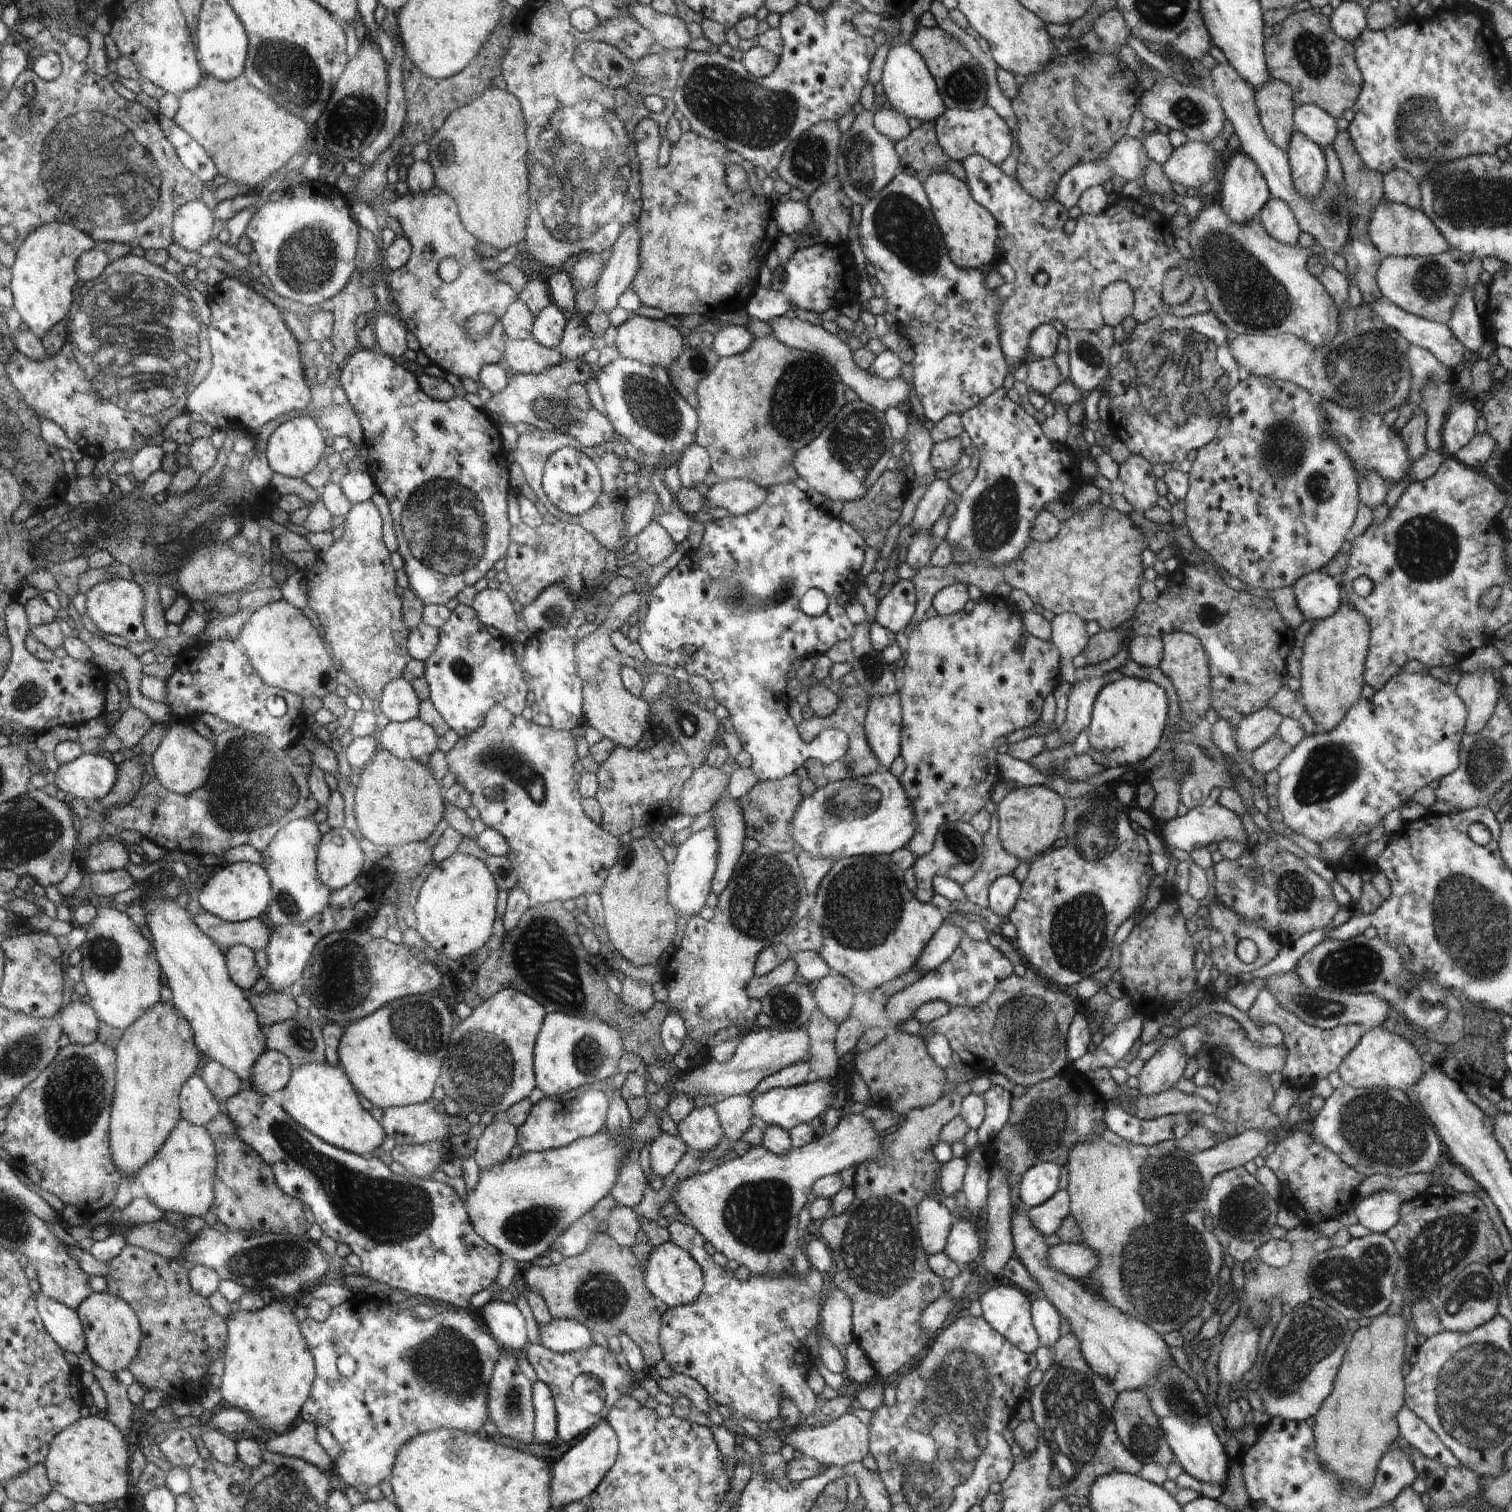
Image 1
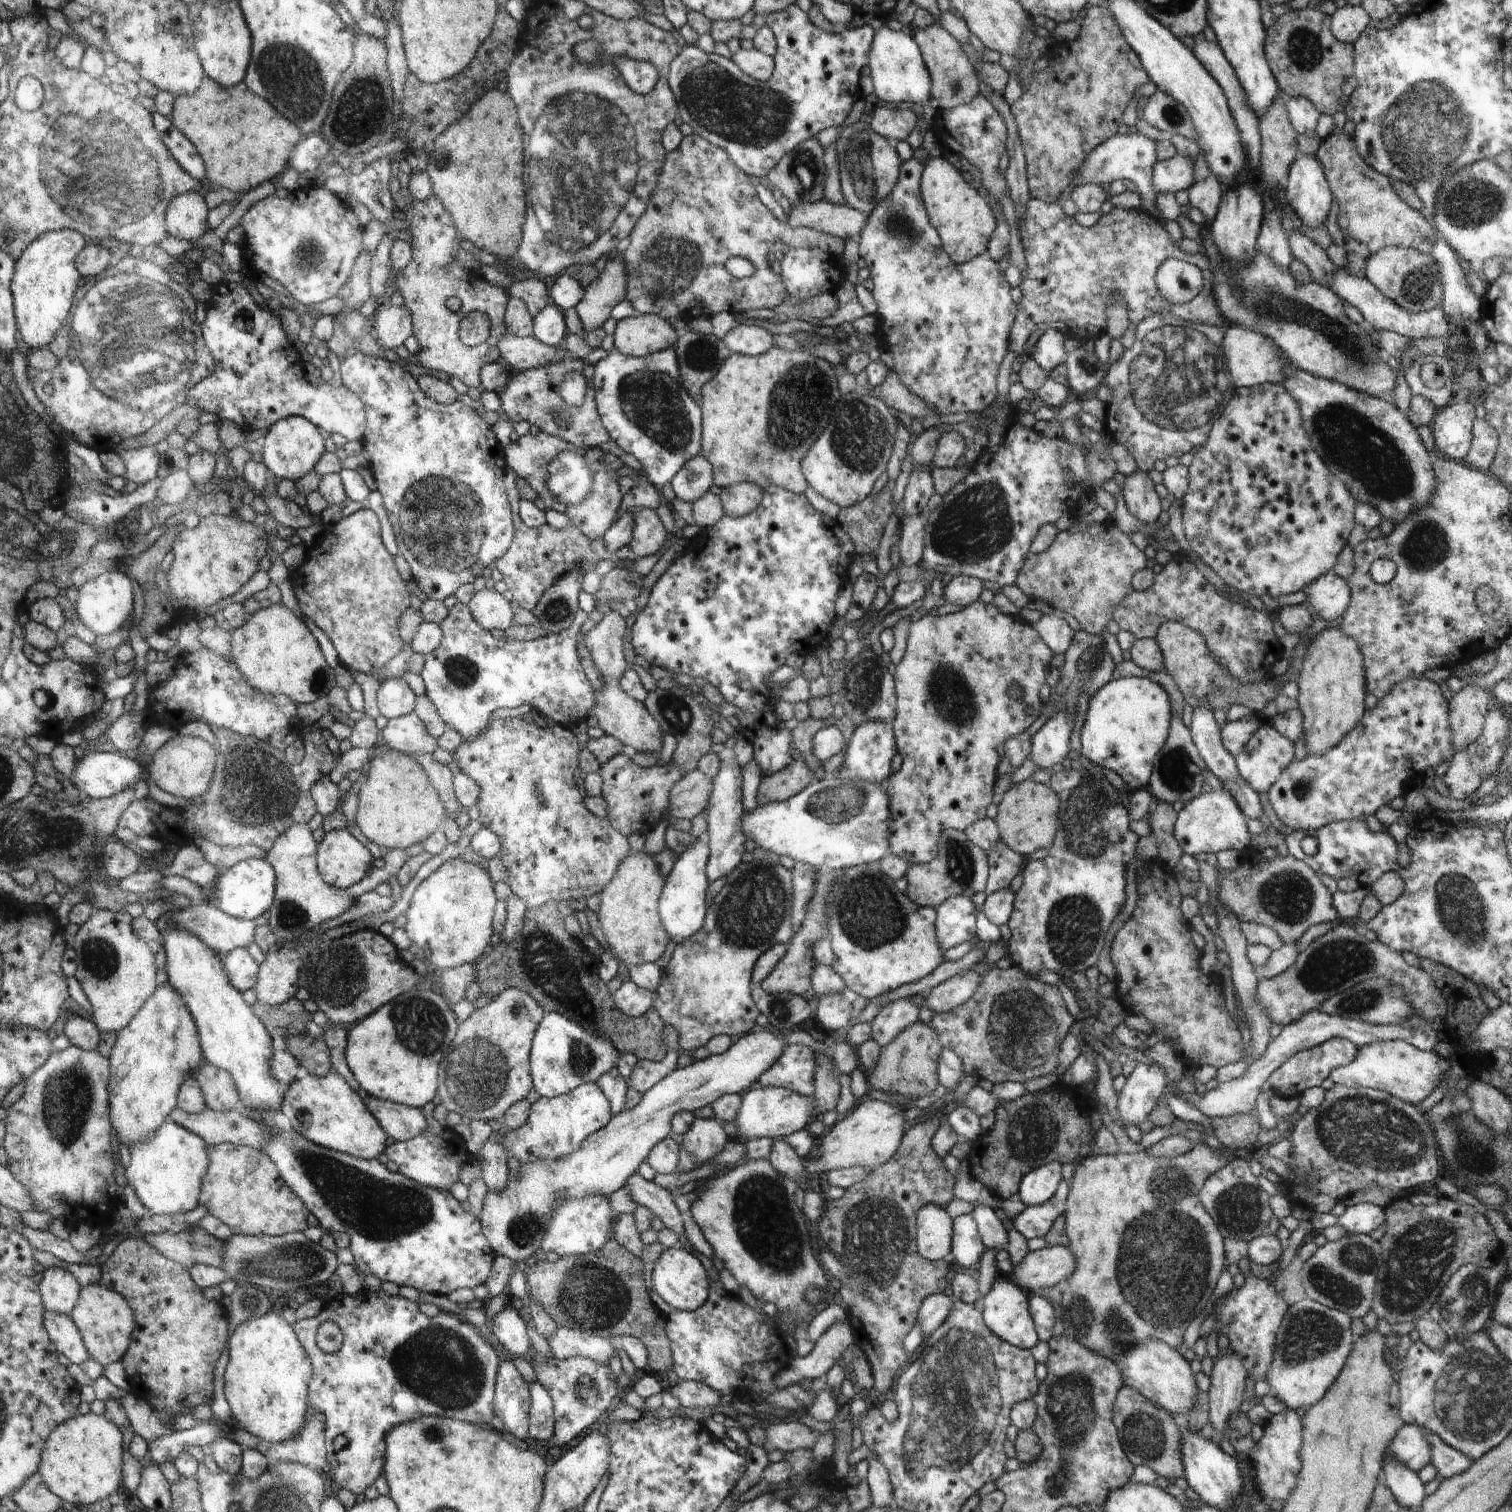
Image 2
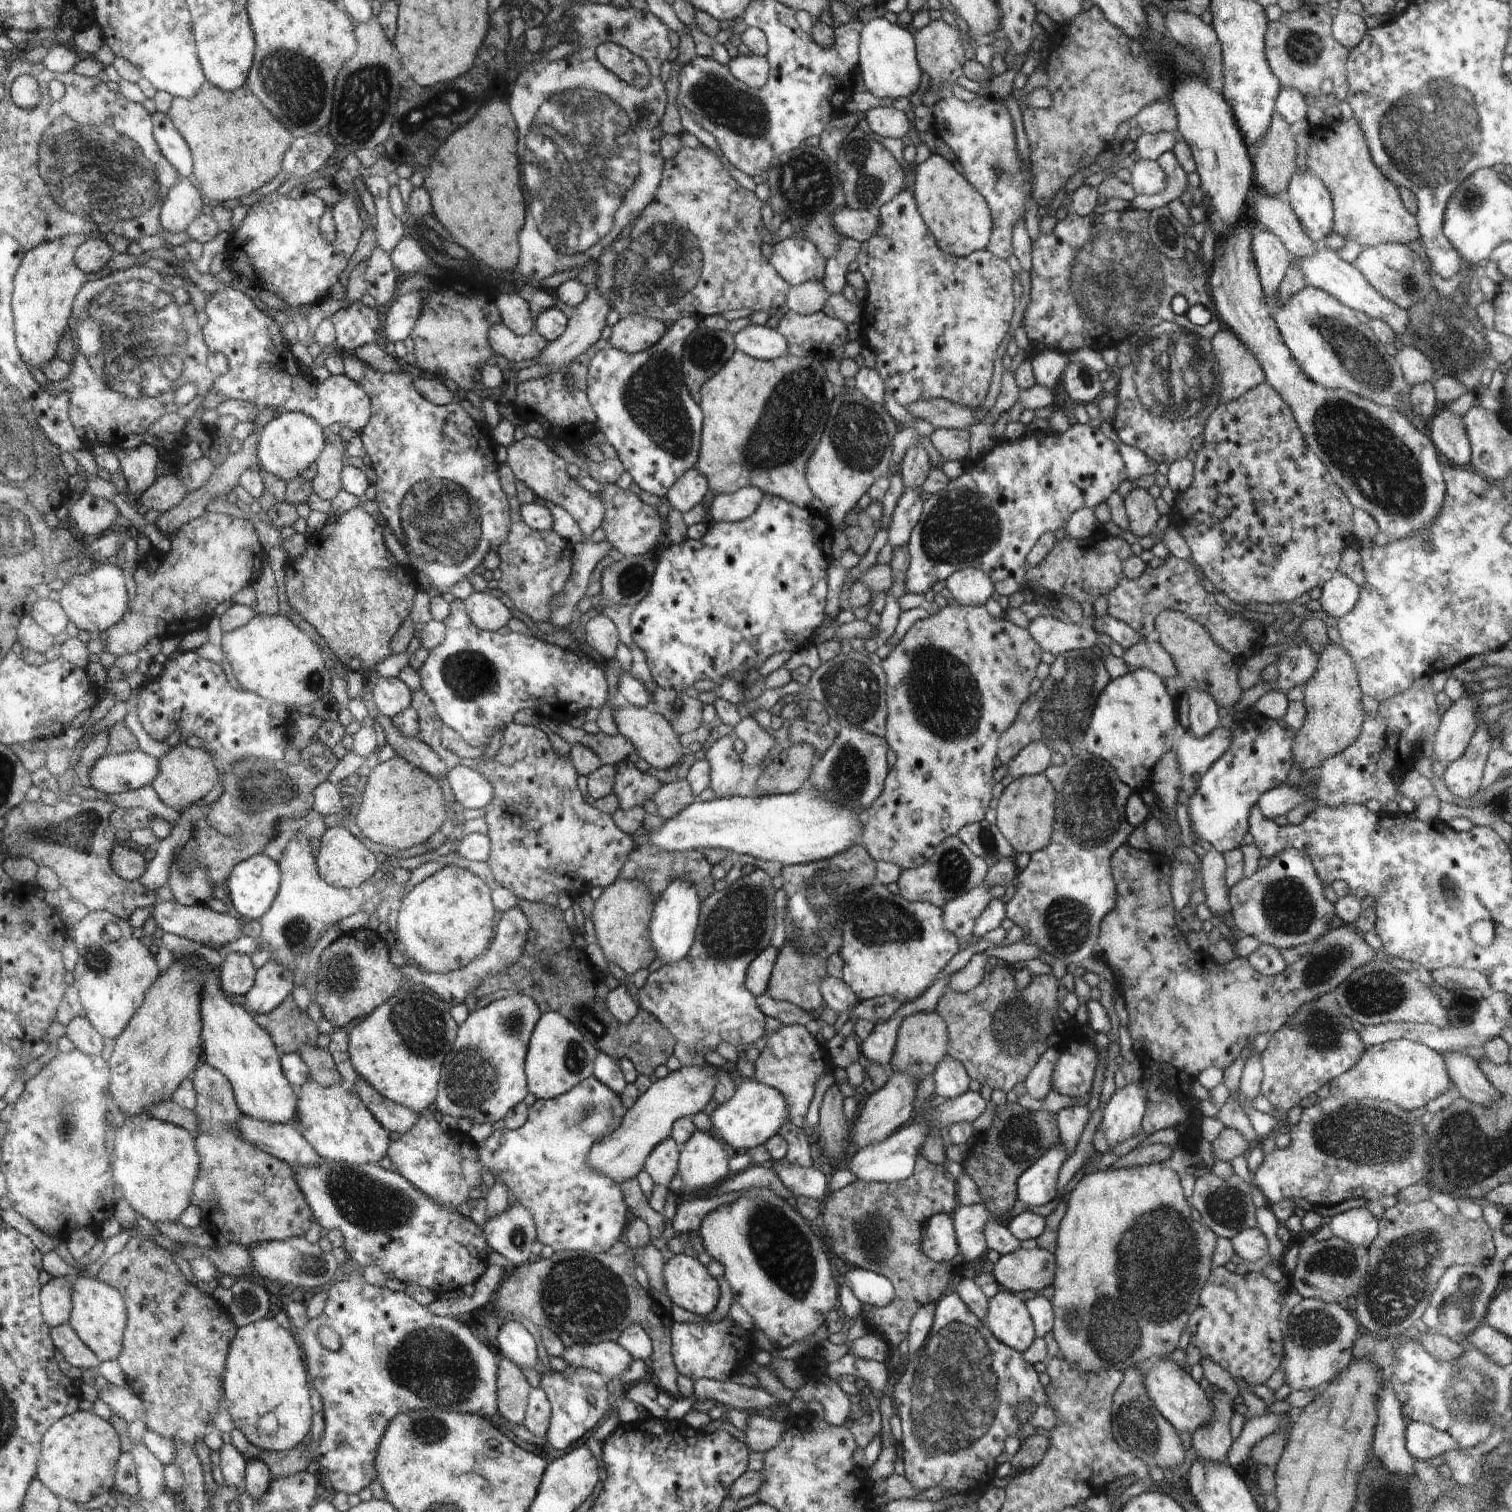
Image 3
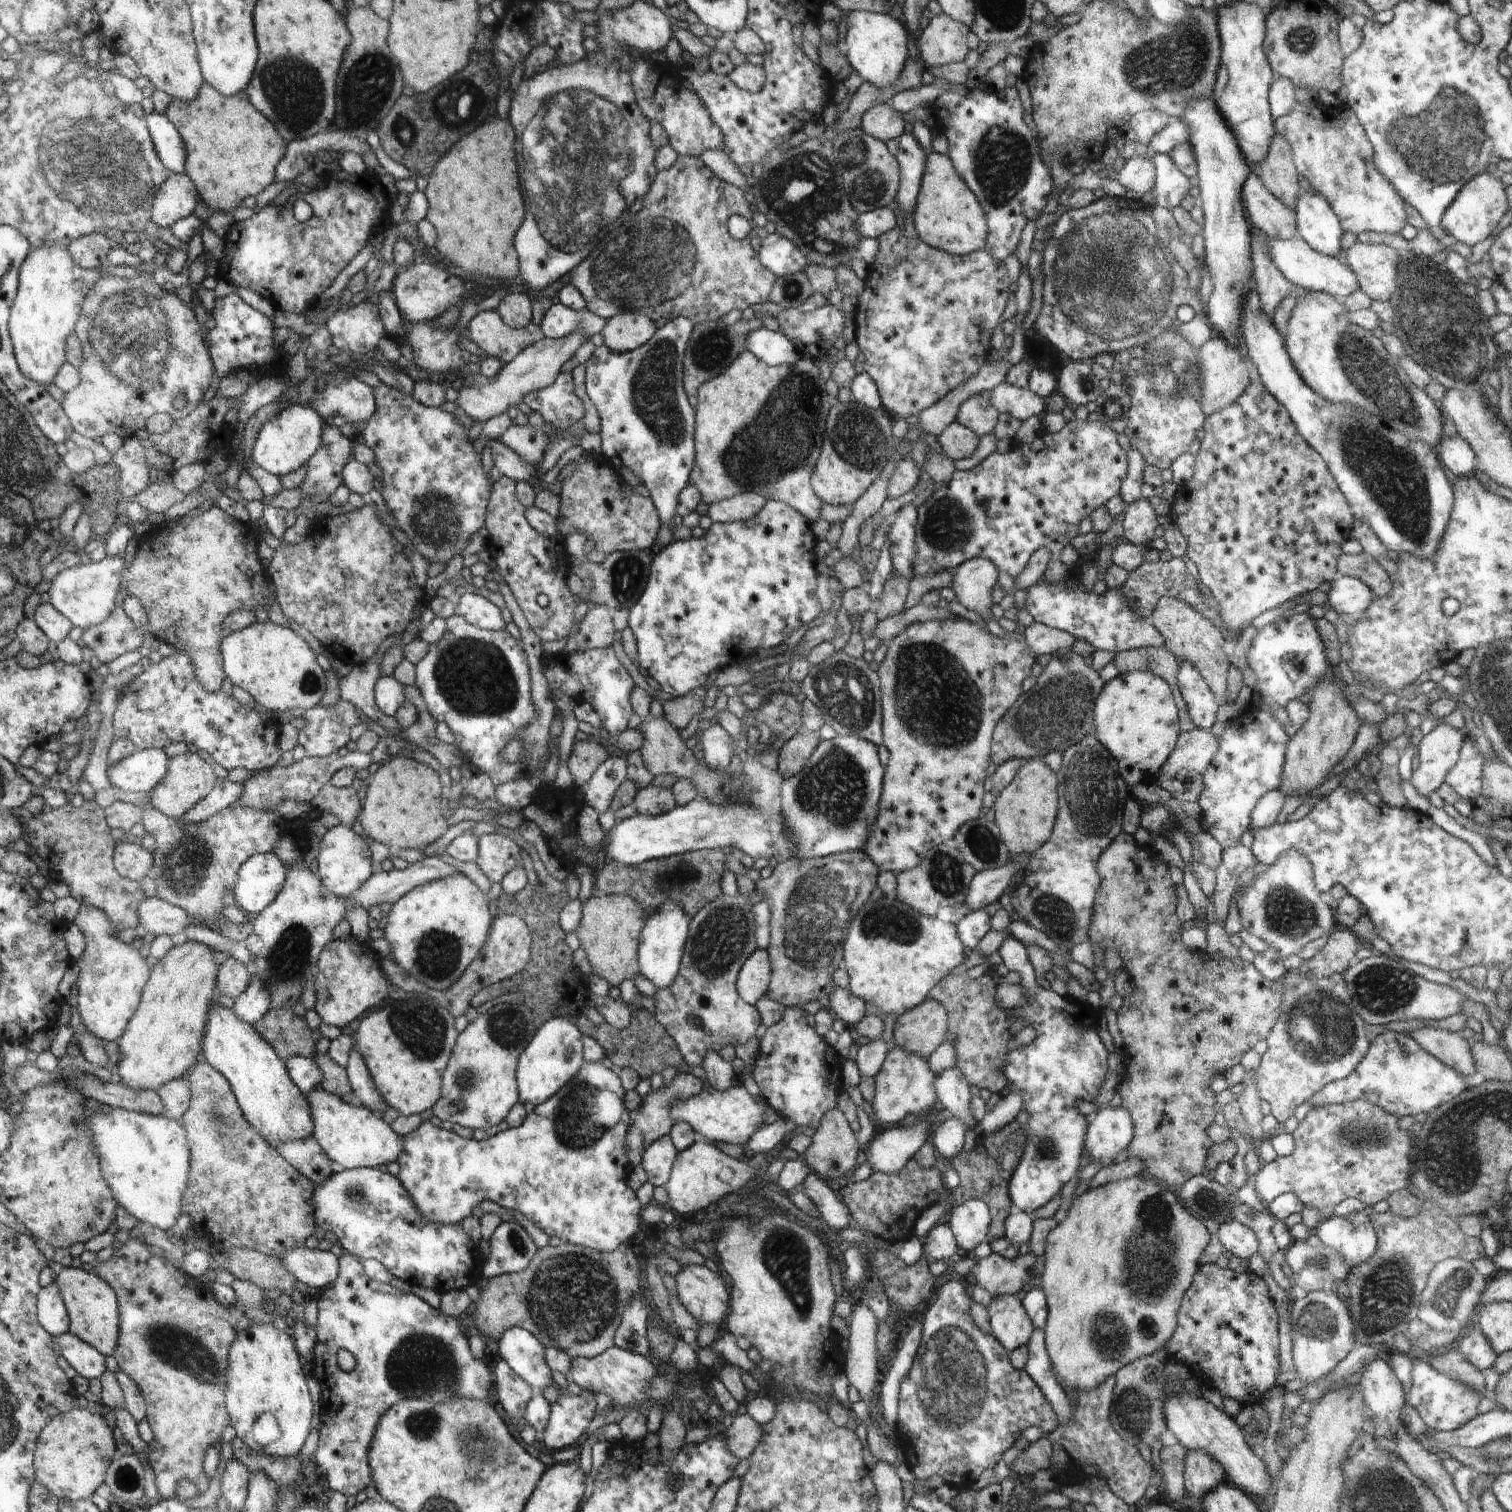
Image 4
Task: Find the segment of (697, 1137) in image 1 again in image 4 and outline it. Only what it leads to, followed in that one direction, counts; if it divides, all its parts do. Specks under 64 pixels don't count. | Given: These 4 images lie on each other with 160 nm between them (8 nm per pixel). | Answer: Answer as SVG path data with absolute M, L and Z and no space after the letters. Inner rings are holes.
M698 1140L683 1151L678 1151L678 1156L675 1158L671 1170L670 1180L664 1186L669 1196L667 1207L682 1220L685 1218L685 1214L698 1212L698 1210L710 1206L713 1202L718 1202L722 1196L740 1190L742 1186L752 1182L755 1175L756 1170L750 1167L745 1159L730 1158L725 1153L722 1154L714 1144ZM722 1168L732 1170L734 1176L731 1182L723 1182L718 1177L718 1173Z

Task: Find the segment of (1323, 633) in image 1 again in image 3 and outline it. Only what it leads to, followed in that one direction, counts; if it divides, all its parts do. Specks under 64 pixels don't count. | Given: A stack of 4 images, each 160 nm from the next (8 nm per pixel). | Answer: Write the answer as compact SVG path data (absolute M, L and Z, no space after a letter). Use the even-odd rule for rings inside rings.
M1332 642L1318 656L1316 672L1303 685L1303 700L1307 717L1295 734L1293 760L1302 770L1318 768L1324 759L1341 753L1360 736L1365 712L1357 672L1351 656L1341 645Z

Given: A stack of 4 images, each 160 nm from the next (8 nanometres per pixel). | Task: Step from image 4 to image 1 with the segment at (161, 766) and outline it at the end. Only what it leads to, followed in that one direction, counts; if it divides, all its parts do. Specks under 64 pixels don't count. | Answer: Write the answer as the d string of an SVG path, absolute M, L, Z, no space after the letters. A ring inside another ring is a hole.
M102 752L97 754L84 753L78 760L67 765L61 765L56 773L56 784L58 788L66 791L69 797L79 796L86 800L101 800L106 798L111 790L115 788L119 777L119 765L112 758Z

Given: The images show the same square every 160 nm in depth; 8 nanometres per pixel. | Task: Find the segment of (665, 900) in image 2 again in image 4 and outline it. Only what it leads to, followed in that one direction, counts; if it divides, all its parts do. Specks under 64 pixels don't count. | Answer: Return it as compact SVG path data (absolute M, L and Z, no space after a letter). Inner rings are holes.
M674 899L667 900L664 904L660 905L659 910L652 912L652 916L648 918L647 926L643 930L643 936L639 944L639 966L640 974L650 980L656 988L670 985L676 976L678 976L689 936L690 922L691 918L685 913L683 906Z

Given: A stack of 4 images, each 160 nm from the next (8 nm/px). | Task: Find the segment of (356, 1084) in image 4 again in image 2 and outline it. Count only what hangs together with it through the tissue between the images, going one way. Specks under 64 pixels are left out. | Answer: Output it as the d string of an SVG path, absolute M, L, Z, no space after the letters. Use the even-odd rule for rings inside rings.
M371 1096L368 1107L372 1115L379 1120L380 1127L395 1141L415 1138L427 1126L427 1118L422 1114L422 1109L418 1110Z

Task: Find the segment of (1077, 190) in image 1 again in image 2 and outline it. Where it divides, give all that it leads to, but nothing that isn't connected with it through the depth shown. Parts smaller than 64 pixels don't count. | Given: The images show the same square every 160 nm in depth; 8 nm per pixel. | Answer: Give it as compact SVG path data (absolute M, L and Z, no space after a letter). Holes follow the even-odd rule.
M1142 131L1137 134L1126 133L1114 136L1108 141L1100 145L1094 153L1084 162L1076 173L1072 186L1076 187L1082 184L1106 184L1110 186L1114 180L1130 180L1136 186L1137 192L1141 197L1140 208L1147 213L1151 213L1156 203L1157 194L1154 192L1154 184L1152 184L1152 168L1157 162L1156 142L1145 136Z

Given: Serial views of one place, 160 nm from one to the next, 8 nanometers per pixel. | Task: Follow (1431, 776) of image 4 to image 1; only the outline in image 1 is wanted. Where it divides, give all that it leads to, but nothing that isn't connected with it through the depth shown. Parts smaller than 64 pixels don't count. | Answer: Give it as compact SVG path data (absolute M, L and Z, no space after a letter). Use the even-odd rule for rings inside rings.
M1476 669L1461 676L1455 691L1468 709L1464 732L1475 733L1486 726L1502 696L1502 685L1496 671Z

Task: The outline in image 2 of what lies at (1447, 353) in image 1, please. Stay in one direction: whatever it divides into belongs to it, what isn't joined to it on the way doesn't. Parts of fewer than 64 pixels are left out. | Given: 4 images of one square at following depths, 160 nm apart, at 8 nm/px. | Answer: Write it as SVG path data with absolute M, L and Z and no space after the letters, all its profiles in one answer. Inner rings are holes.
M1345 267L1336 268L1332 272L1332 280L1327 285L1340 299L1346 301L1360 311L1364 321L1369 323L1372 329L1393 331L1409 340L1429 337L1446 338L1454 330L1449 325L1448 318L1441 306L1436 306L1430 311L1418 313L1407 312L1403 307L1397 306L1392 300L1384 297L1364 276L1352 276Z

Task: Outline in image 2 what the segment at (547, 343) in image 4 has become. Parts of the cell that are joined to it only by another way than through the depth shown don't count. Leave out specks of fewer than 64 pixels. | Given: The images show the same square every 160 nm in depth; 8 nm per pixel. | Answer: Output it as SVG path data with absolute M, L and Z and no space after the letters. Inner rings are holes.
M617 255L606 263L598 278L585 288L584 298L576 306L576 312L586 330L602 328L611 318L611 311L627 295L626 278L624 262Z

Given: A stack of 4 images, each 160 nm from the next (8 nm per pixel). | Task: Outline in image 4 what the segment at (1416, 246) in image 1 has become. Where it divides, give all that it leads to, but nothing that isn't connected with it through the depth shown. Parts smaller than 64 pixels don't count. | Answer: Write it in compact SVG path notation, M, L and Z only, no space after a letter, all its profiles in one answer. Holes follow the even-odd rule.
M1317 98L1312 104L1297 102L1286 116L1276 117L1273 125L1275 134L1290 143L1297 171L1330 203L1343 232L1400 234L1407 224L1406 202L1375 167L1370 141L1350 107L1328 108Z

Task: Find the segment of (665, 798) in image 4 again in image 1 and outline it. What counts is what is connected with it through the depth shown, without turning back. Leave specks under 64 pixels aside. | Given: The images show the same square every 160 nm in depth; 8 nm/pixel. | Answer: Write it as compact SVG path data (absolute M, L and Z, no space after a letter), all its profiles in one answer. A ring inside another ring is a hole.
M706 762L699 766L681 791L682 814L698 817L710 812L724 790L729 788L728 782L731 780L720 767L710 766Z

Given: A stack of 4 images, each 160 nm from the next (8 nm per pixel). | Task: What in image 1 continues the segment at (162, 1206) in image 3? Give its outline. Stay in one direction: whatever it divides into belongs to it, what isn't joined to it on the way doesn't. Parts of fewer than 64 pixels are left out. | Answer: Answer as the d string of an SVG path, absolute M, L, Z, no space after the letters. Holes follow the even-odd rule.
M180 1120L159 1156L138 1176L147 1196L161 1209L184 1216L201 1216L211 1210L215 1200L213 1180L218 1169L215 1141L203 1127Z

